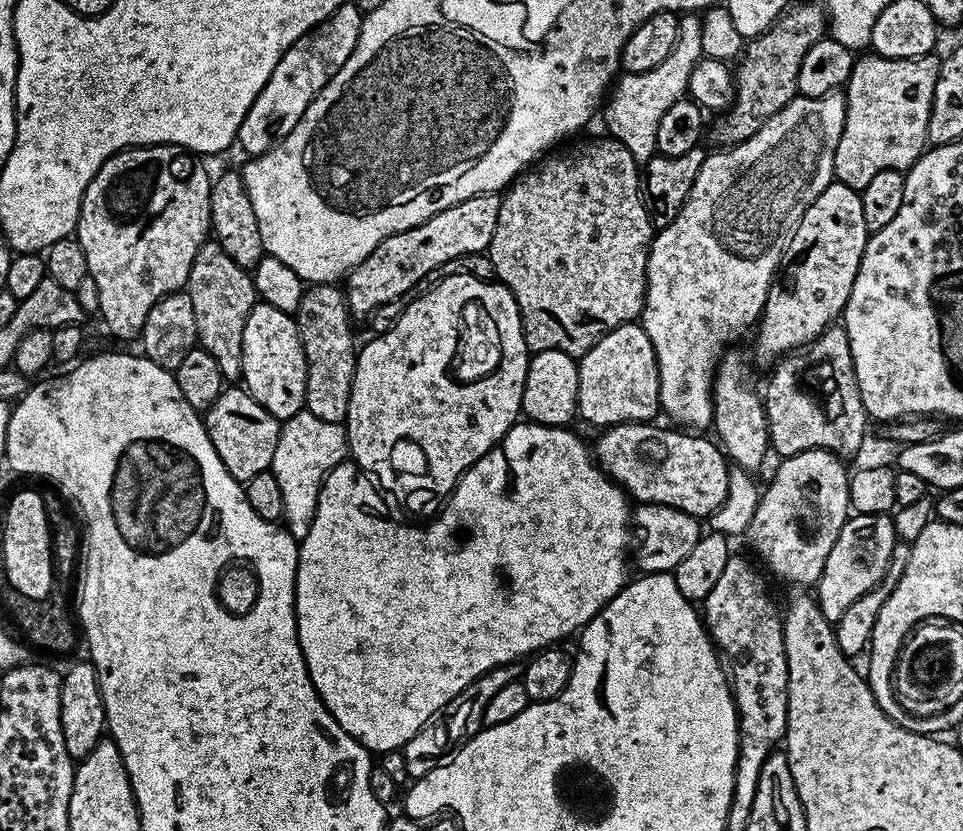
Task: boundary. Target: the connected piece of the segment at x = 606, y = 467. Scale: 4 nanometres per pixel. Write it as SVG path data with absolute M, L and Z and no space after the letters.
M633 422L603 429L594 447L594 459L601 472L640 504L670 506L697 518L712 516L718 506L726 502L730 471L727 455L715 439L704 437L707 435L675 427L659 428L658 425L656 422Z

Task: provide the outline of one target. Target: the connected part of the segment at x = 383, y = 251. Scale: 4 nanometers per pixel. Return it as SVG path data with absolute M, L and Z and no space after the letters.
M485 194L466 198L461 204L442 210L426 222L405 232L395 232L376 247L358 267L346 277L346 303L353 317L371 317L377 308L405 295L430 270L459 256L480 254L488 247L498 222L500 196Z

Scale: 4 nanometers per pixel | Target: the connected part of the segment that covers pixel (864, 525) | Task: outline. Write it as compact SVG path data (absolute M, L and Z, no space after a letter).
M887 513L849 515L839 531L838 541L834 542L834 547L826 558L823 574L816 583L817 604L829 623L834 624L851 602L869 592L885 576L896 541L893 522Z

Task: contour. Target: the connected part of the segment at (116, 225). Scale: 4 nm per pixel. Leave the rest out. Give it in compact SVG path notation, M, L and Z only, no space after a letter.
M145 144L138 148L125 148L123 152L117 152L111 156L103 166L94 174L90 186L86 186L84 197L80 203L80 217L76 223L74 239L86 250L86 266L88 274L94 278L94 283L98 285L98 302L100 303L99 319L104 319L104 324L120 340L133 340L139 337L146 322L146 314L164 296L169 296L172 292L179 292L187 285L190 266L194 262L194 254L198 254L200 247L205 244L210 236L209 220L210 212L210 190L212 180L208 172L199 164L197 157L186 148L180 148L176 144Z

